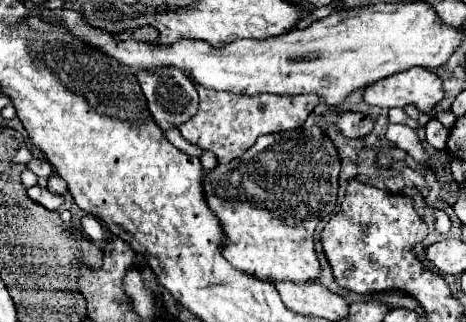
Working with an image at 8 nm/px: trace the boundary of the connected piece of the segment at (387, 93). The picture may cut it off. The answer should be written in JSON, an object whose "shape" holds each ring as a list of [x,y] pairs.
{"shape":[[[411,67],[407,71],[389,75],[363,91],[363,101],[367,105],[379,105],[389,109],[413,103],[423,113],[441,99],[441,79],[423,67]]]}

